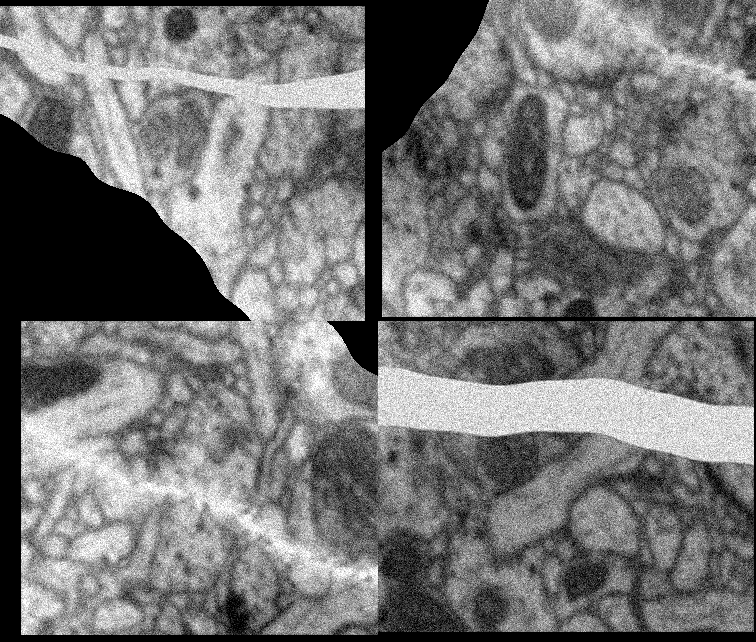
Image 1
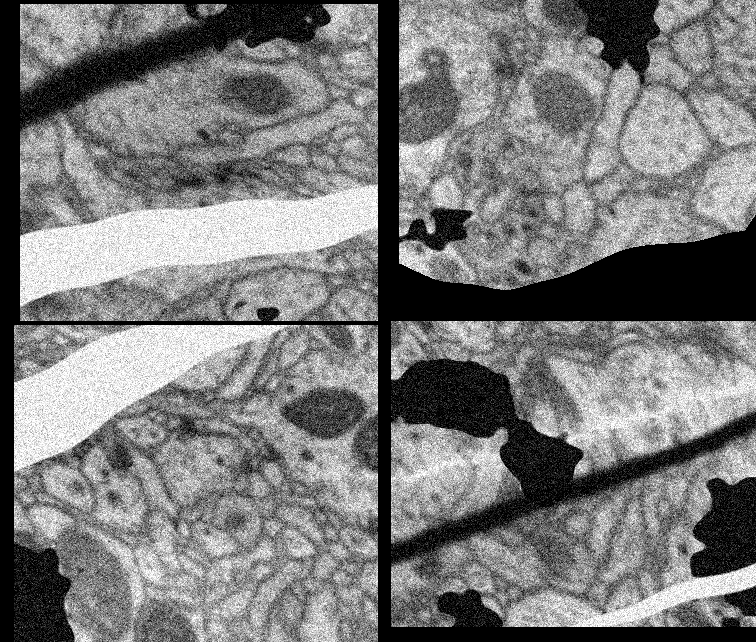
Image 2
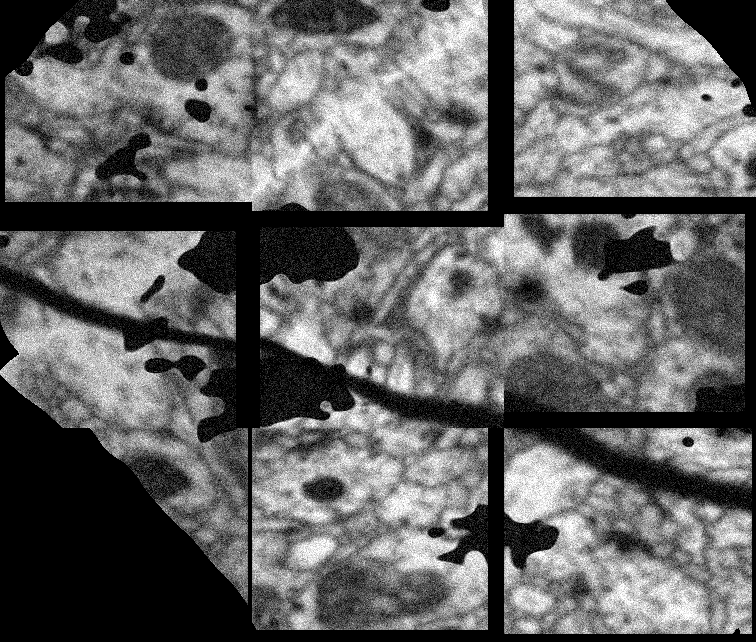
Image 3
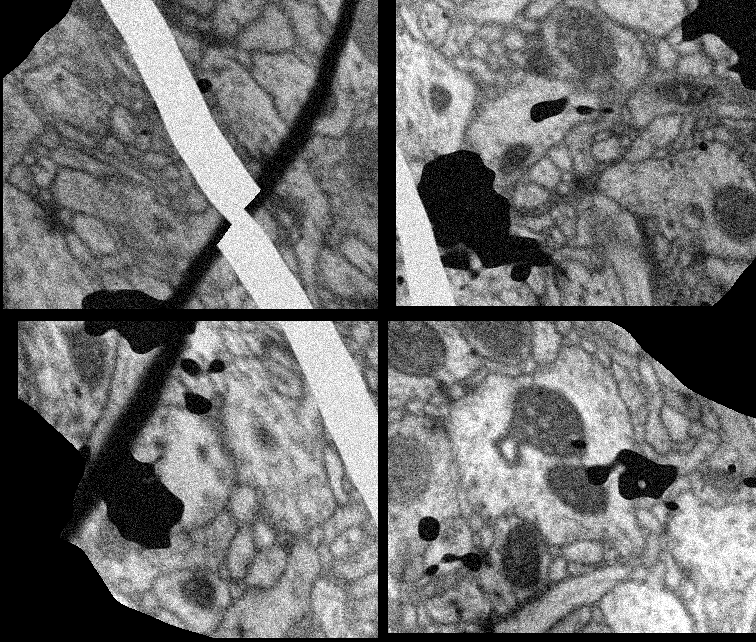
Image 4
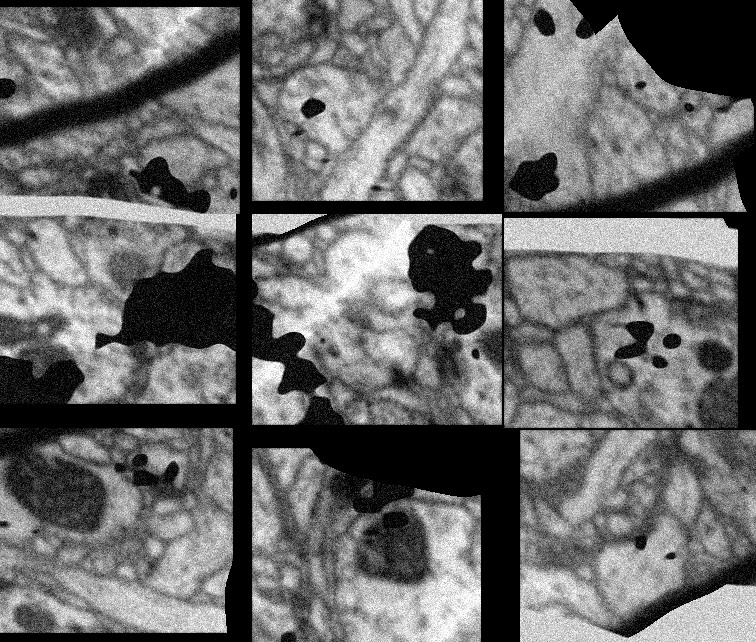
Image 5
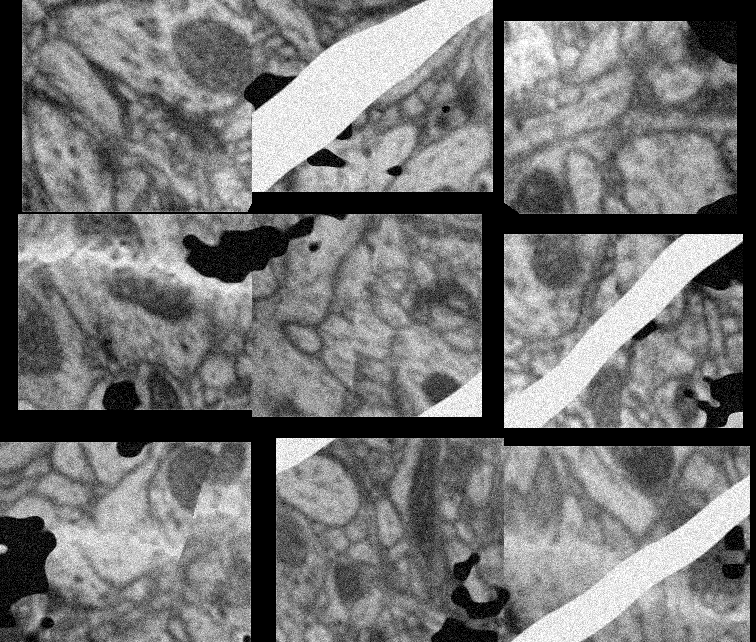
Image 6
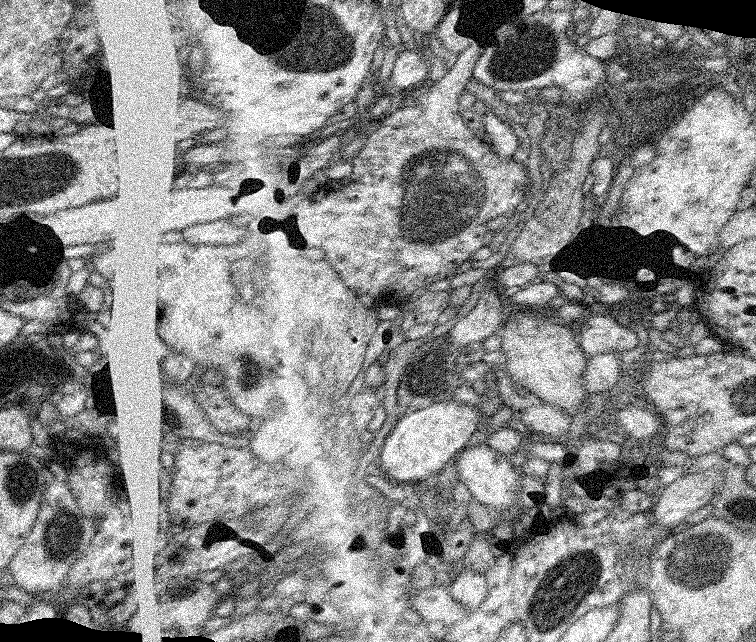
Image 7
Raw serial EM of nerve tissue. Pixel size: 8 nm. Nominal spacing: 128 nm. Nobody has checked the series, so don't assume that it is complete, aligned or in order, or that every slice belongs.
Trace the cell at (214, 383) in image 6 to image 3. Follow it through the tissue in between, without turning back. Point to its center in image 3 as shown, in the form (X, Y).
(685, 107)

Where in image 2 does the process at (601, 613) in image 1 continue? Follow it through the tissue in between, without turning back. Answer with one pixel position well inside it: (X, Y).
(730, 126)

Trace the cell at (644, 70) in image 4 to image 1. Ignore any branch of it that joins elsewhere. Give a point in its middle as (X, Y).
(704, 163)

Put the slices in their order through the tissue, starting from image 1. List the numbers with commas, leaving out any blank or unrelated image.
1, 3, 6, 4, 2, 5, 7

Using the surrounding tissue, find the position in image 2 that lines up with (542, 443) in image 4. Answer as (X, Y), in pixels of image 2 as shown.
(412, 91)

